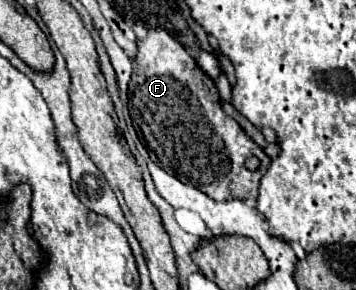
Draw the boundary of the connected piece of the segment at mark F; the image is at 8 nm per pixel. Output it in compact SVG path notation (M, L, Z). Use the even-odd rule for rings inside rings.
M164 28L148 30L146 38L138 38L136 46L138 46L138 54L134 58L134 74L128 84L128 98L132 106L140 110L144 122L150 126L154 138L164 150L164 156L160 156L160 166L168 174L176 176L186 184L196 186L214 200L230 200L230 198L256 200L260 178L268 170L270 158L246 136L246 132L238 126L236 120L224 114L218 88L214 86L212 78L206 76L206 72L202 70L196 72L194 58ZM250 156L256 156L260 160L260 168L254 172L244 168L244 160Z

